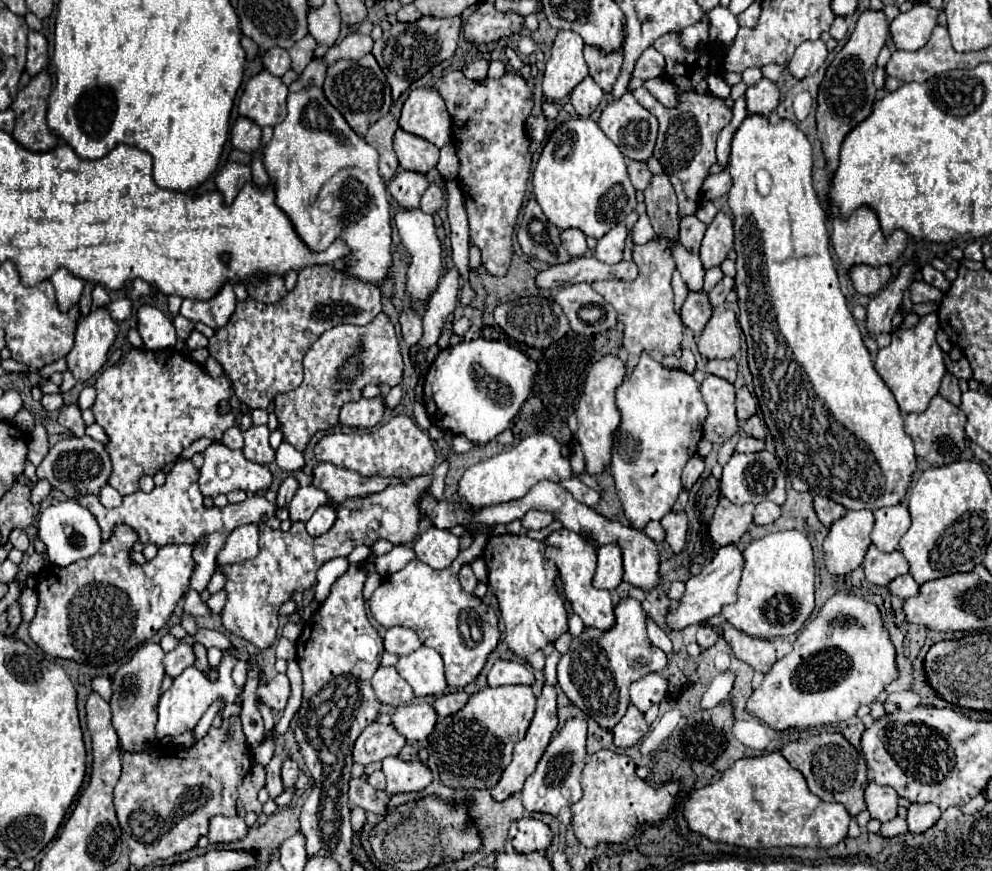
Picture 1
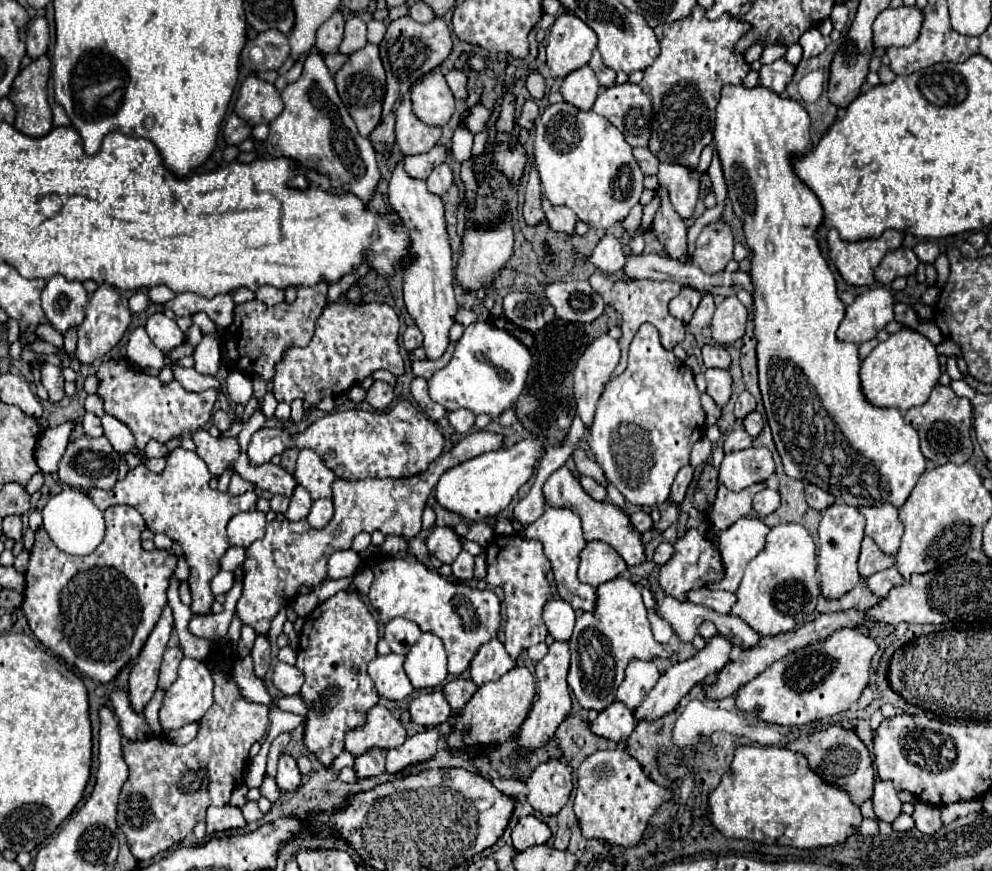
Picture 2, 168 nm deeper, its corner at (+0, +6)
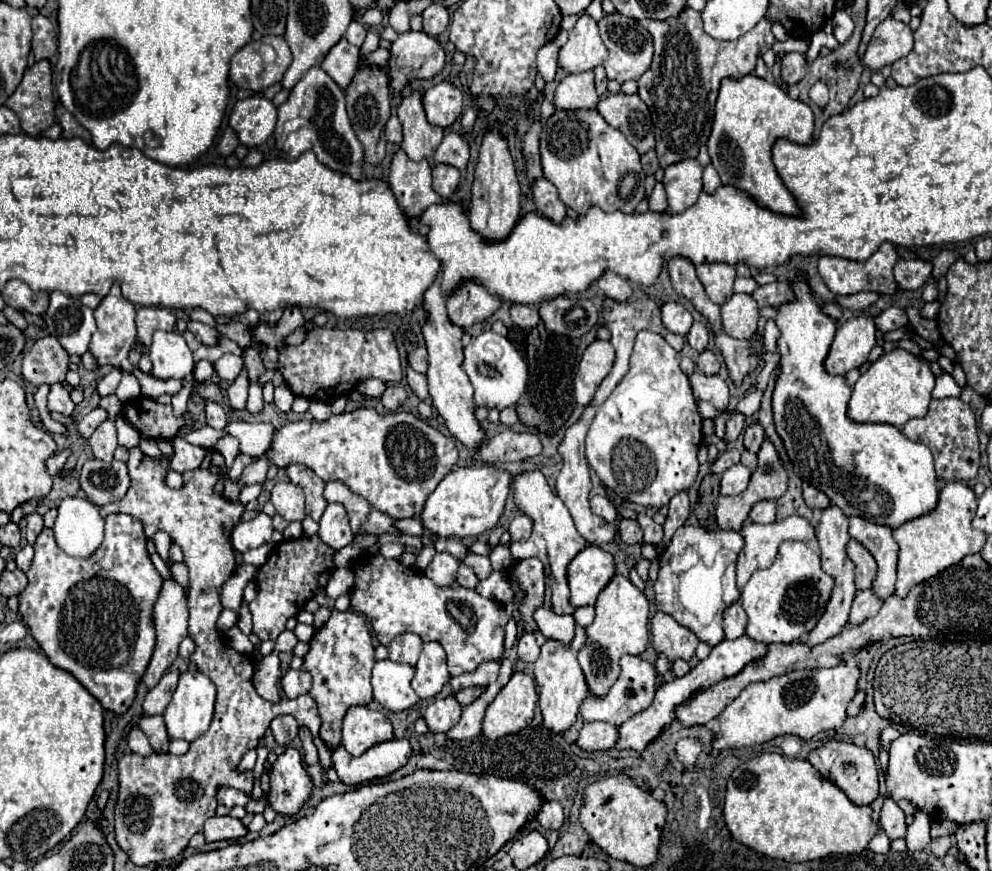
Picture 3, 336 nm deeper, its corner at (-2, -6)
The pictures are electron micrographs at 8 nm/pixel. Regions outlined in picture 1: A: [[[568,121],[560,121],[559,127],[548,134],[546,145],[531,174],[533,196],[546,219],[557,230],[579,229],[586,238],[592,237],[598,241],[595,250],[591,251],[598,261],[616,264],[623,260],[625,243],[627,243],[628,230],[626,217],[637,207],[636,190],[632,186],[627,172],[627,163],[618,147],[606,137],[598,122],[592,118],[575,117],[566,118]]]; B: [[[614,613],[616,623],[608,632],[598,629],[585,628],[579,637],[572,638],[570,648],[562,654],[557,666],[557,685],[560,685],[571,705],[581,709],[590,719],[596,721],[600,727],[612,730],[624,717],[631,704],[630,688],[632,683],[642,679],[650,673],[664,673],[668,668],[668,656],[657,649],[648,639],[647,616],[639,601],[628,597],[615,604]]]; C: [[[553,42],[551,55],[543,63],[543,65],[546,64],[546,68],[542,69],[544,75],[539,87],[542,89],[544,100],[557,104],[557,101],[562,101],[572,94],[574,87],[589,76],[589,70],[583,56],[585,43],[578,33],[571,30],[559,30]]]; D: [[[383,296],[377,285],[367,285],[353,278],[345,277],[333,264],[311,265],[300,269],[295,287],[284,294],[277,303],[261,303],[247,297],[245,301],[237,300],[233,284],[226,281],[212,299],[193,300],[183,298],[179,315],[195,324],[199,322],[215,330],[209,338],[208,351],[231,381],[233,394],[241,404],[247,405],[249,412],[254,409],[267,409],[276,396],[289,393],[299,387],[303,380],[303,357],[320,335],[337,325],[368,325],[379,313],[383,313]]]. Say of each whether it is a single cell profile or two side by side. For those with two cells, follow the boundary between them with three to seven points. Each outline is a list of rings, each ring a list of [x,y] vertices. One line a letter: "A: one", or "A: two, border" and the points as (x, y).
A: two, border (624, 222), (618, 222), (597, 240)
B: one
C: one
D: two, border (237, 300), (229, 319), (222, 326), (214, 329)

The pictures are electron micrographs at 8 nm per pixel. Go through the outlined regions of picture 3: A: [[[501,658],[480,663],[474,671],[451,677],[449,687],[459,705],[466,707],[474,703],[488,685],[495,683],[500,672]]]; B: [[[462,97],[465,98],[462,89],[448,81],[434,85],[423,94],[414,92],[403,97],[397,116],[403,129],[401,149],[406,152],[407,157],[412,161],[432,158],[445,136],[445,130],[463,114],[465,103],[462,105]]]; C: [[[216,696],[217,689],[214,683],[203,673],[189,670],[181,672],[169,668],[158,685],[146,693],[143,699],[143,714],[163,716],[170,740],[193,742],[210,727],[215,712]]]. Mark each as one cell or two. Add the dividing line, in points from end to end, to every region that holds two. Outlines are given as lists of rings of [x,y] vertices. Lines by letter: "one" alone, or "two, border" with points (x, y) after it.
A: two, border (484, 688), (476, 685), (467, 686), (453, 692)
B: two, border (423, 94), (421, 104), (425, 118), (444, 130)
C: two, border (181, 672), (171, 698), (163, 710), (163, 715)

